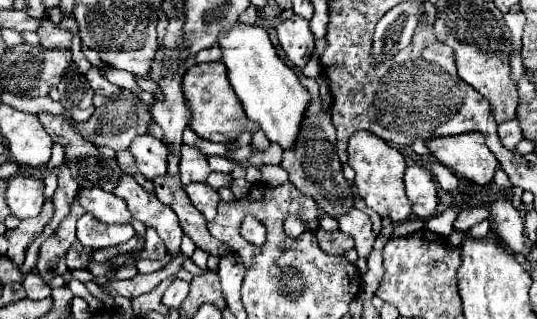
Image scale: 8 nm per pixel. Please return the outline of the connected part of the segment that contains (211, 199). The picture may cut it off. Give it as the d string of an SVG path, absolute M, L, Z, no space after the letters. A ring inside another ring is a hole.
M191 183L185 187L191 203L205 215L207 221L211 221L217 213L217 203L219 203L219 195L217 191L207 185L207 183Z

